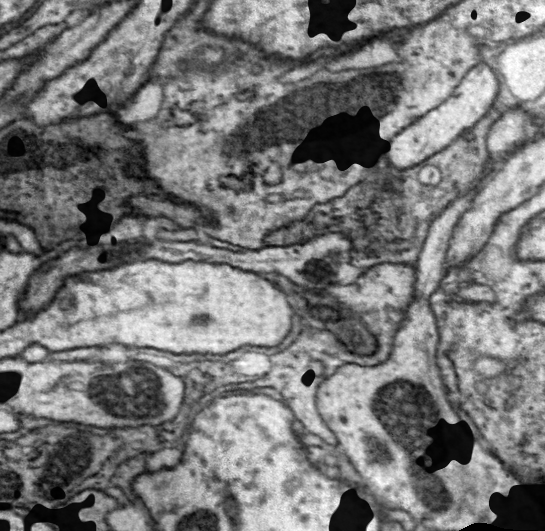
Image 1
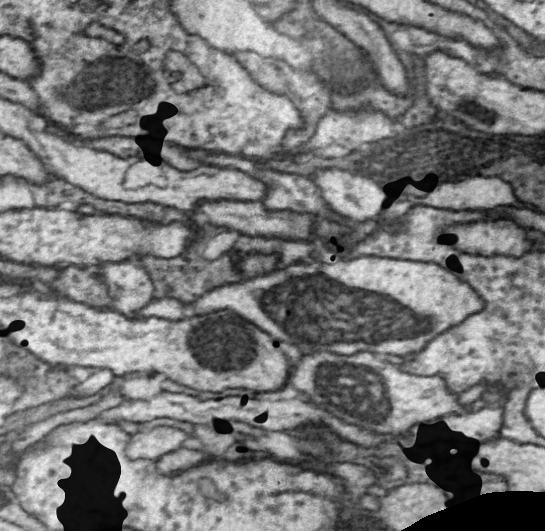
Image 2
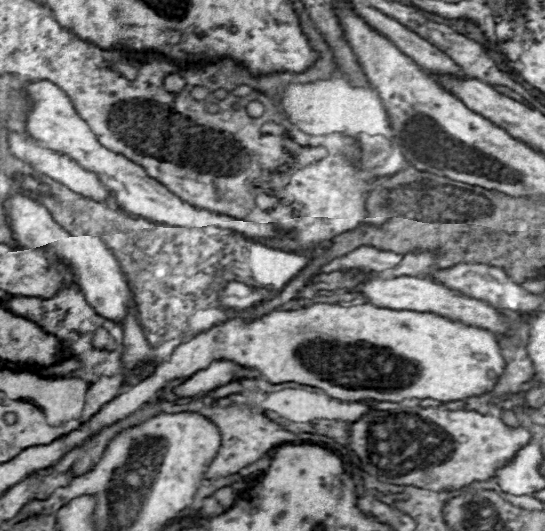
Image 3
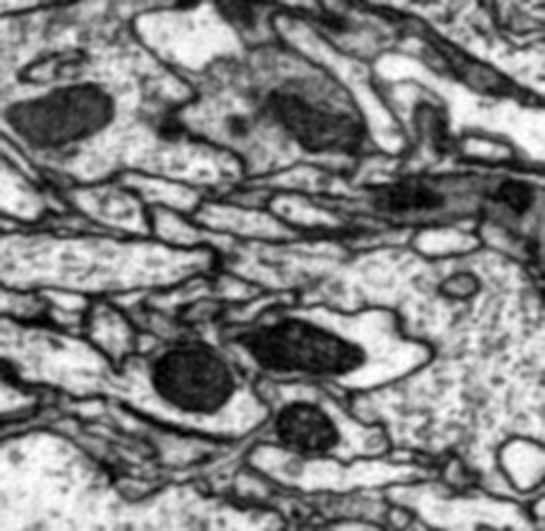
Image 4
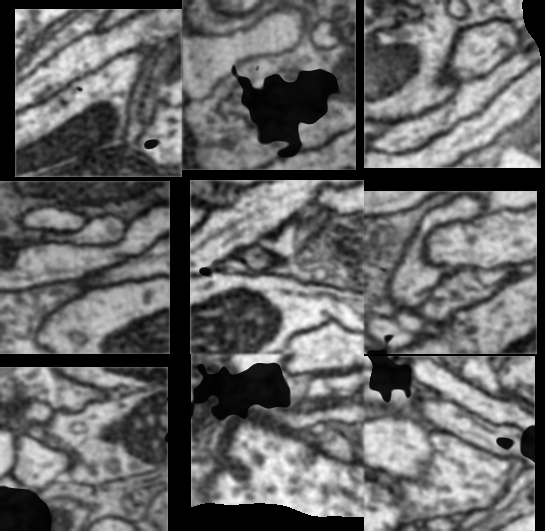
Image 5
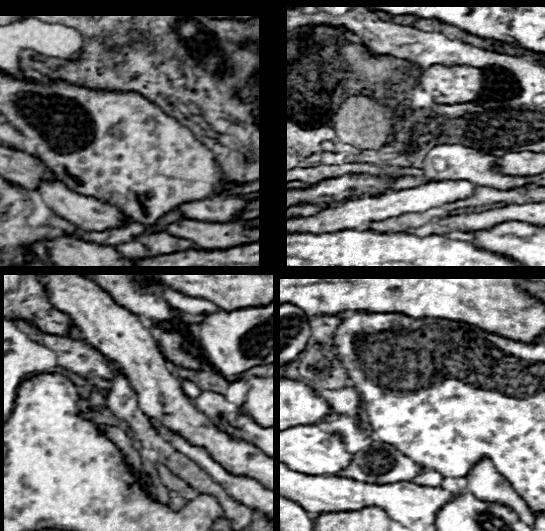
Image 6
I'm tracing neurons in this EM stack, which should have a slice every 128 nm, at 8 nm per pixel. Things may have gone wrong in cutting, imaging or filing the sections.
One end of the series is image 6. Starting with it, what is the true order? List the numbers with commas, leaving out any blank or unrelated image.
6, 4, 2, 5, 3, 1

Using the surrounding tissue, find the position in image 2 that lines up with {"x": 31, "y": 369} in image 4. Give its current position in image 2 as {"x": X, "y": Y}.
{"x": 65, "y": 344}

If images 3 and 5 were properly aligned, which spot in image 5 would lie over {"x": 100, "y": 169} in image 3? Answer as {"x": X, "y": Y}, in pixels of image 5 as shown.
{"x": 408, "y": 118}

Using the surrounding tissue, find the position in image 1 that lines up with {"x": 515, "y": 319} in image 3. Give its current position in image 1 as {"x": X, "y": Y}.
{"x": 42, "y": 263}

